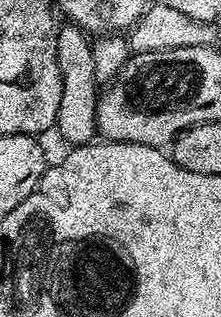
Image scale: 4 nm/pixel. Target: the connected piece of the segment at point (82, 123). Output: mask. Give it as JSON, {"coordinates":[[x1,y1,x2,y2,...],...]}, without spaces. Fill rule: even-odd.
{"coordinates":[[65,23,65,28,55,33,56,61,62,78,62,97,56,115,56,127,62,138,72,146,89,143,97,133,96,106,99,100,98,83,94,74,94,57,91,53,93,41,89,33,77,24]]}

